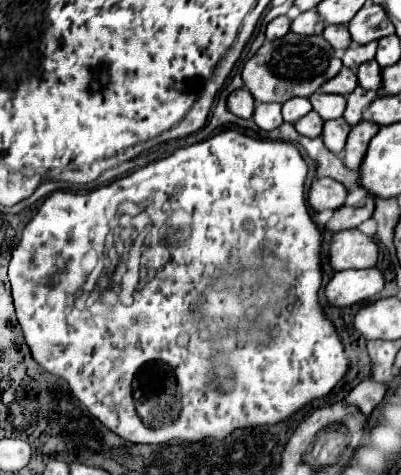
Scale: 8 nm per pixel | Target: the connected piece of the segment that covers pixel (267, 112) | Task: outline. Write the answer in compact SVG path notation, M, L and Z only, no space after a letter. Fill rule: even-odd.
M257 104L253 120L261 130L275 130L283 122L281 104Z

